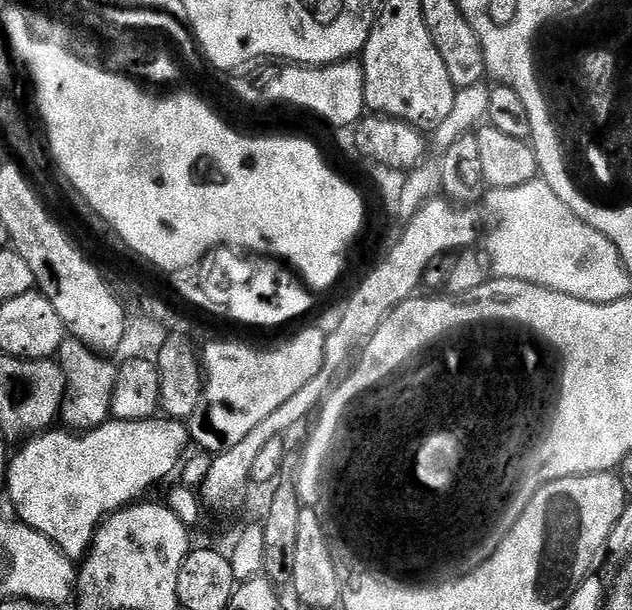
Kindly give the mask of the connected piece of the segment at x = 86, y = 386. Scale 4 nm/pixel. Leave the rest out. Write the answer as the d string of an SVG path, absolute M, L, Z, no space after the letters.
M70 336L64 337L57 361L67 381L61 411L62 425L75 432L95 430L103 425L111 418L111 396L119 375L116 363L111 363L104 355L95 353L85 344L81 344L81 340Z

